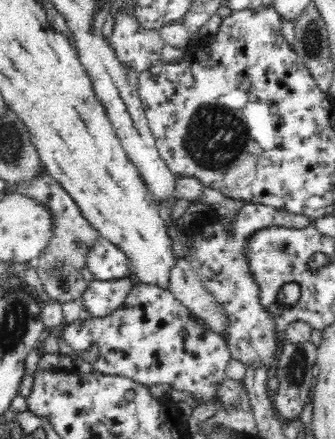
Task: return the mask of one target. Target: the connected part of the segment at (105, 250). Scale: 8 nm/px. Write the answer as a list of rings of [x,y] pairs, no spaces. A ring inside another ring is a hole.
[[[102,236],[90,248],[86,266],[86,273],[95,280],[118,281],[131,276],[130,259],[124,249]]]

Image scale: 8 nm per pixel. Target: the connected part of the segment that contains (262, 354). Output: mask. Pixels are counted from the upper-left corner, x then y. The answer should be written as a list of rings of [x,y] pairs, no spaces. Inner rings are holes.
[[[245,202],[229,221],[224,221],[211,208],[201,226],[194,224],[190,228],[184,228],[184,238],[192,244],[186,248],[186,256],[182,257],[188,261],[192,271],[204,284],[204,289],[224,311],[228,326],[223,330],[223,338],[227,341],[232,359],[247,366],[257,364],[264,370],[272,371],[280,356],[283,340],[283,335],[276,329],[275,318],[261,304],[260,284],[248,263],[248,240],[256,232],[269,226],[303,227],[312,222],[308,216],[289,214],[268,205]]]

